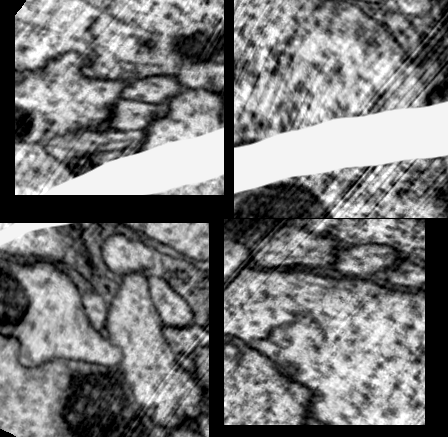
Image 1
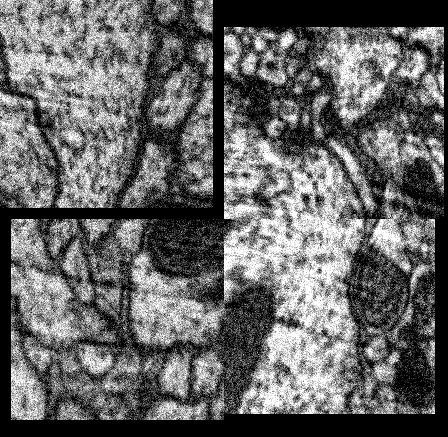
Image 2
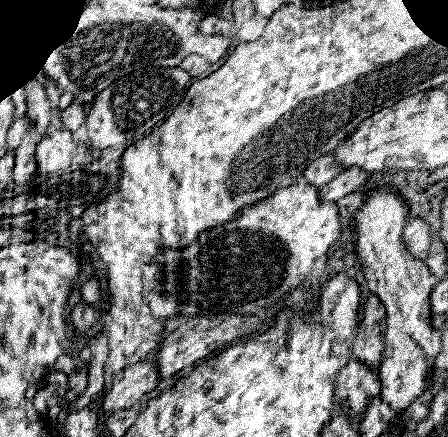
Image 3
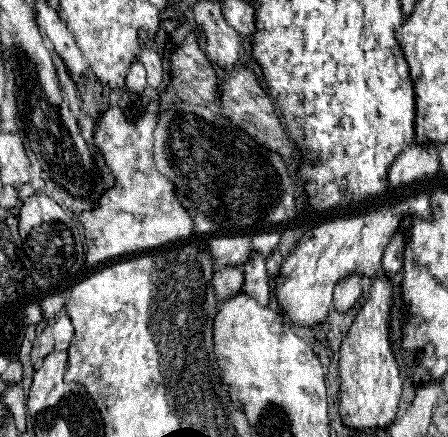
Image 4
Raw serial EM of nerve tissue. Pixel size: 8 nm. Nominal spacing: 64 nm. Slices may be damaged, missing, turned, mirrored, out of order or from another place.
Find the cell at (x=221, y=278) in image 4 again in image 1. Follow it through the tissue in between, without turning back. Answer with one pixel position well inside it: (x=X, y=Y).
(x=150, y=90)

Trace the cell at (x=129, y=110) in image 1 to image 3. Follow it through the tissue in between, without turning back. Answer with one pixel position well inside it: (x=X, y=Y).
(x=348, y=181)

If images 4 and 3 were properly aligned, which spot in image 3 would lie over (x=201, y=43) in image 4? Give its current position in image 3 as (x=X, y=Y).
(x=118, y=372)

